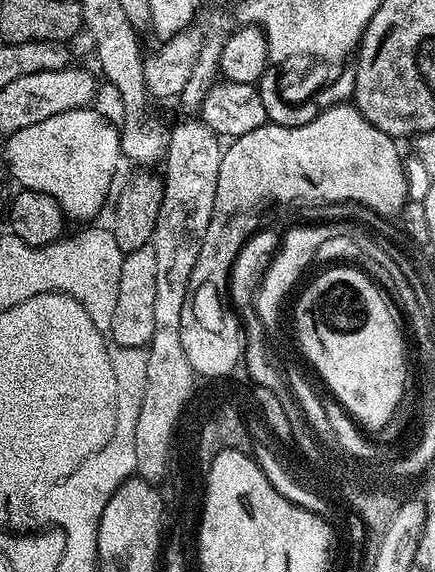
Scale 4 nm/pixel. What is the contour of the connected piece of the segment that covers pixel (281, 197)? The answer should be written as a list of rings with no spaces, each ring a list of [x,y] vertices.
[[[352,103],[337,104],[333,108],[322,108],[318,111],[315,118],[311,118],[311,122],[307,122],[303,126],[279,126],[278,124],[270,124],[266,122],[263,126],[259,126],[259,130],[251,130],[251,134],[243,134],[236,137],[232,141],[233,144],[224,149],[221,153],[221,161],[219,162],[219,182],[215,182],[215,206],[211,210],[211,222],[207,222],[207,234],[203,234],[203,246],[199,246],[199,258],[195,258],[195,270],[191,270],[191,278],[189,281],[193,283],[193,288],[197,288],[197,284],[217,284],[217,292],[221,292],[221,304],[230,307],[230,277],[229,270],[232,268],[235,258],[239,254],[239,250],[248,242],[249,237],[262,227],[261,215],[268,210],[272,204],[285,204],[288,200],[333,200],[332,202],[352,202],[354,204],[362,204],[367,206],[371,211],[379,213],[379,215],[392,218],[400,213],[401,209],[407,203],[407,197],[410,195],[409,184],[405,181],[405,168],[401,165],[401,156],[397,153],[398,141],[392,136],[383,134],[383,130],[379,130],[375,126],[371,126],[371,122],[367,122],[367,118],[363,118],[363,114]]]

